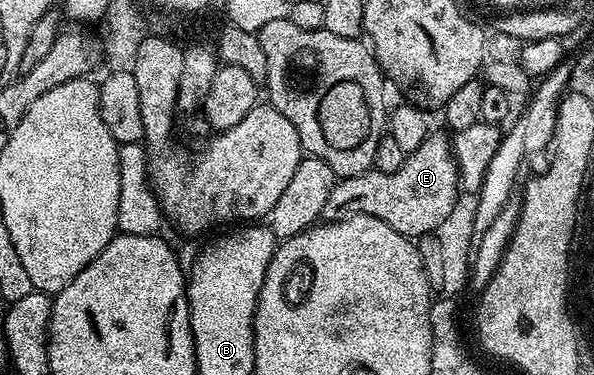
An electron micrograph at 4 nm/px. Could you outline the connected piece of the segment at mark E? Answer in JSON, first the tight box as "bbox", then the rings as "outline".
{"bbox":[322,134,461,241],"outline":[[[428,134],[421,149],[406,156],[401,169],[393,173],[372,169],[355,177],[338,180],[329,193],[322,218],[326,222],[335,222],[357,215],[377,217],[412,241],[419,240],[422,235],[438,232],[438,227],[454,213],[455,202],[461,196],[459,170],[451,151],[451,139],[443,135]]]}

